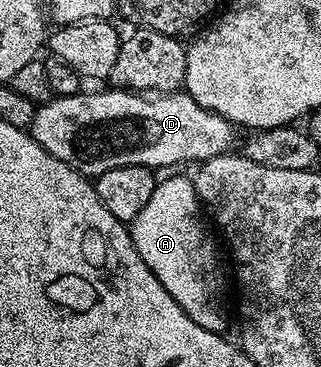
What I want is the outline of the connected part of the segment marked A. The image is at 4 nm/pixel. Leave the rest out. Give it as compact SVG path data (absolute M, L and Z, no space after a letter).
M184 176L161 179L150 202L142 206L138 218L130 221L132 241L142 254L142 262L150 266L154 278L166 286L170 298L186 310L198 326L211 332L227 333L228 312L224 309L224 264L216 240L200 221L202 205L196 196L196 186Z

